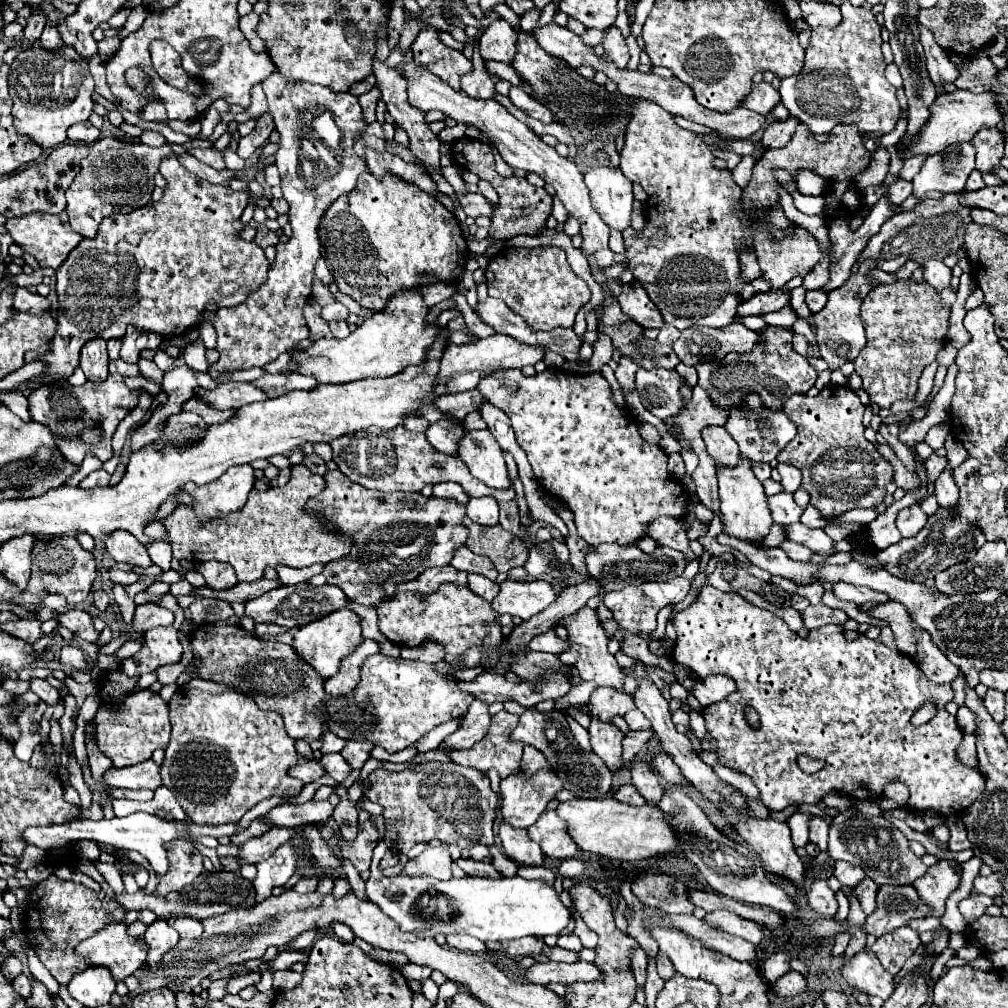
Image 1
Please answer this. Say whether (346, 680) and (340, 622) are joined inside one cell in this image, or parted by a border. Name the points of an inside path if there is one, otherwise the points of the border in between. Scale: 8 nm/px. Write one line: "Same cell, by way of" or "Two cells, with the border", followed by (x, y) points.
Two cells, with the border (325, 679), (332, 678), (335, 674), (338, 674), (341, 662), (348, 658), (352, 651), (357, 650), (364, 638)

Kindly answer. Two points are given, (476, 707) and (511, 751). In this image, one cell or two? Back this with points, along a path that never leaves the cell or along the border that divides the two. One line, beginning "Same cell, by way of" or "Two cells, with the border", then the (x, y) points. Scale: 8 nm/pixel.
Two cells, with the border (448, 753), (450, 751), (461, 751), (472, 748), (477, 742), (480, 742), (488, 734), (492, 716)

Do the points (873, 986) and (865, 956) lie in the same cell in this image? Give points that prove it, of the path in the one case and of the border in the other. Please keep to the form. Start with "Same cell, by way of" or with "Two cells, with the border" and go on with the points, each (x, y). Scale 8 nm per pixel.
Same cell, by way of (862, 971)

